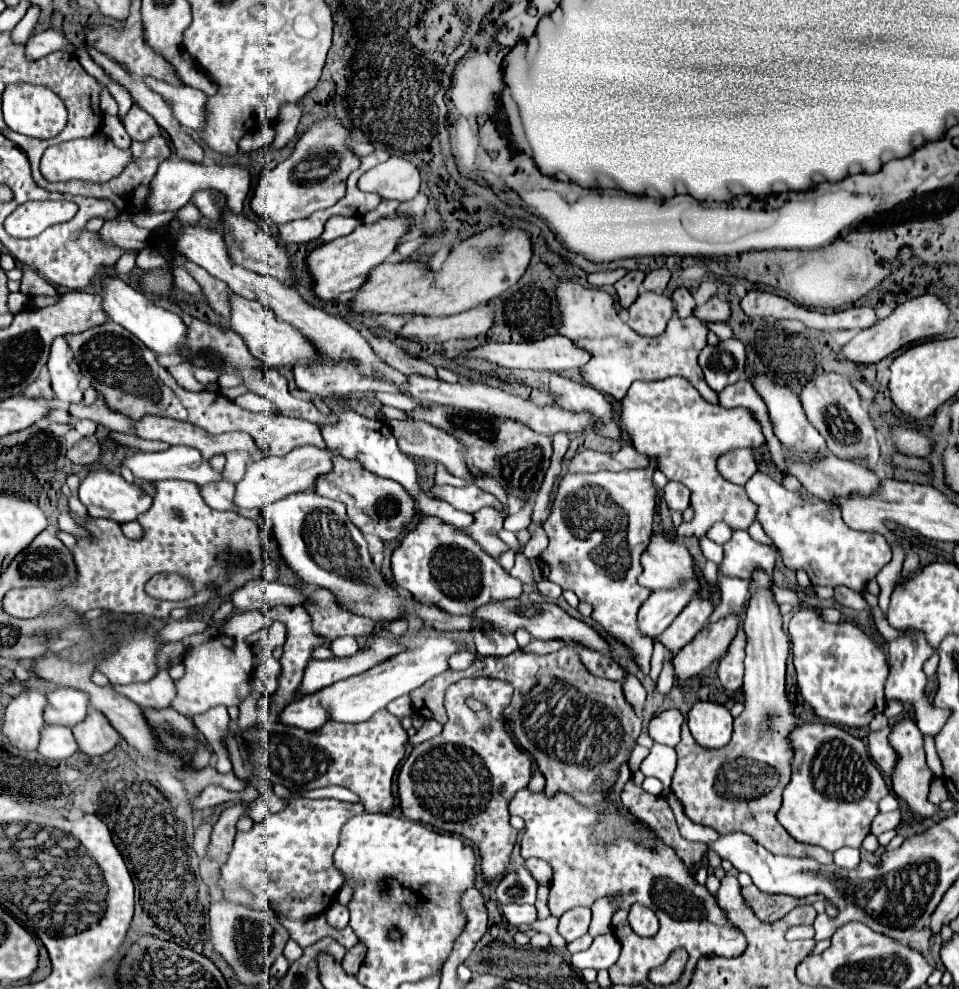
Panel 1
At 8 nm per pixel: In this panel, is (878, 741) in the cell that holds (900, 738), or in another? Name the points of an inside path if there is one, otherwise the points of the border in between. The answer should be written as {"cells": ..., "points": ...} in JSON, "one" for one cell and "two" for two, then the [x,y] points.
{"cells":"two","points":[[890,779],[899,761],[898,752],[895,752],[895,749],[889,742],[889,736],[892,732],[891,724]]}

